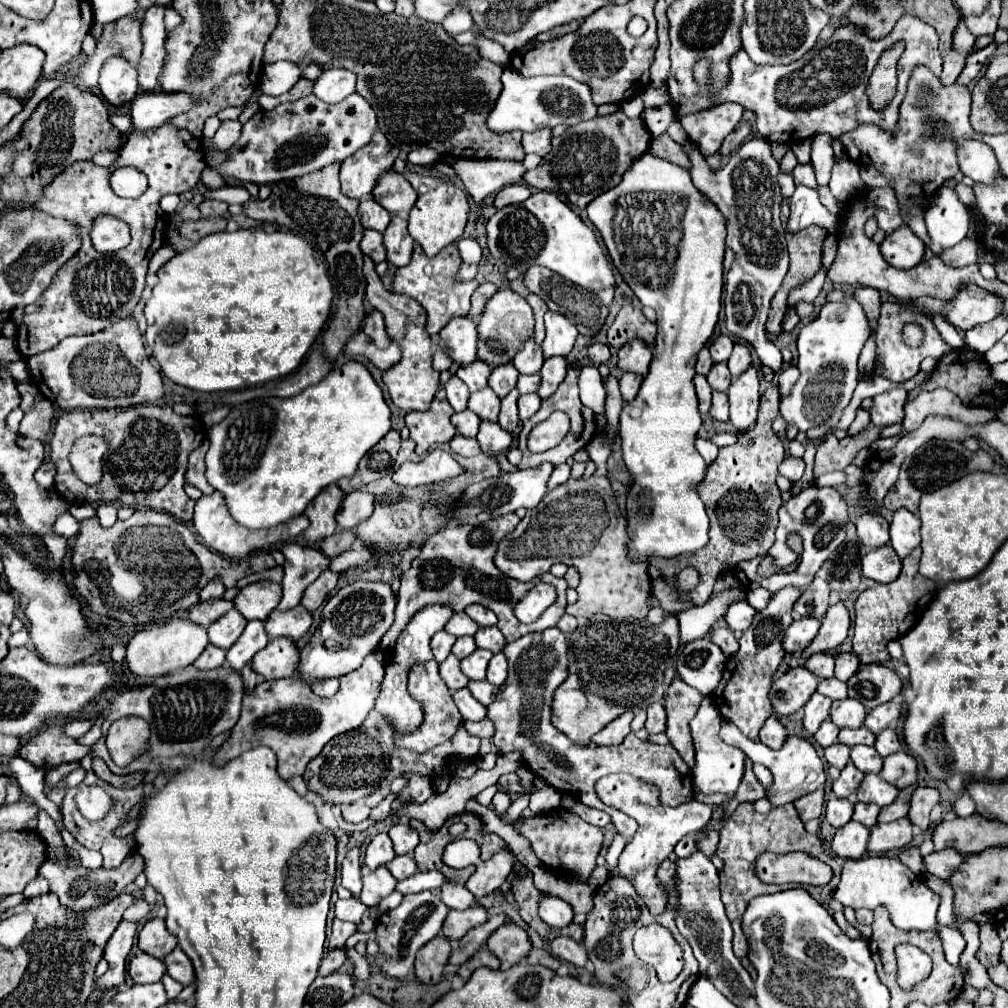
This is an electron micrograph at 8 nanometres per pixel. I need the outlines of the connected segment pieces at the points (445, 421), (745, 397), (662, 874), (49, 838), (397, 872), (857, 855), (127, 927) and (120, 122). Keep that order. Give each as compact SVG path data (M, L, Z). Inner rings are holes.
M443 389L437 391L427 411L409 411L405 415L405 425L411 431L411 439L417 443L417 449L415 449L417 455L427 453L427 449L435 443L451 441L451 437L457 433L457 429L449 421L451 415L453 415L453 409ZM445 431L447 431L447 437L445 437Z
M751 365L745 373L733 379L729 387L729 403L731 403L731 423L737 431L747 431L757 419L759 407L759 375Z
M665 859L665 861L659 865L659 869L657 869L657 877L659 877L661 887L667 887L667 889L669 889L669 885L673 885L671 881L673 881L673 877L675 877L675 863L669 861L669 859Z
M43 809L37 813L37 820L37 835L39 835L49 847L59 847L59 845L63 845L63 839L61 833L59 833L59 829L57 829L57 825L53 823L53 819L51 819Z
M413 853L395 857L393 861L387 863L387 869L391 871L391 875L393 875L397 881L401 881L401 879L405 879L405 877L411 877L411 875L415 875L415 873L419 871L417 865L415 865L415 859L413 859Z
M849 821L847 825L837 829L831 847L833 853L843 859L861 859L867 853L867 839L869 829L865 825L859 825L857 821Z
M121 921L105 947L105 959L109 961L109 971L101 979L97 979L95 991L103 993L125 981L125 963L133 947L133 937L135 937L135 925Z
M112 114L109 117L110 123L121 133L129 131L132 128L132 120L130 115L125 114Z

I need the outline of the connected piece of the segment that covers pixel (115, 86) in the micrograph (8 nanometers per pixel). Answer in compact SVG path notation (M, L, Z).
M109 57L99 75L99 89L103 99L113 107L131 103L139 89L137 69L129 61L123 61L123 57Z

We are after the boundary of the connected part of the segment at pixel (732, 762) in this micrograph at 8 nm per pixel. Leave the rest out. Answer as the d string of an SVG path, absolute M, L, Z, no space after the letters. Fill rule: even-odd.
M705 697L697 715L691 721L691 735L695 743L695 761L697 761L693 769L693 785L703 793L733 793L733 789L739 787L743 777L745 753L741 749L727 745L723 739L719 739L721 723L723 723L723 717L713 697Z

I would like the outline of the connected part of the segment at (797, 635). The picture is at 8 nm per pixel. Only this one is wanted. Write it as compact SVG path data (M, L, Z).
M801 617L797 621L793 621L785 633L783 639L783 649L787 653L801 653L817 635L819 631L819 621L813 617Z

